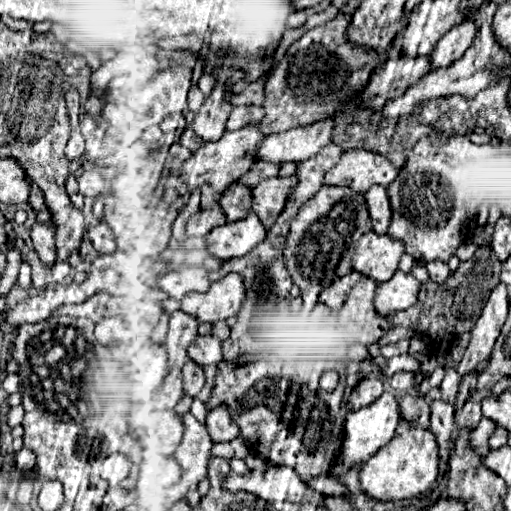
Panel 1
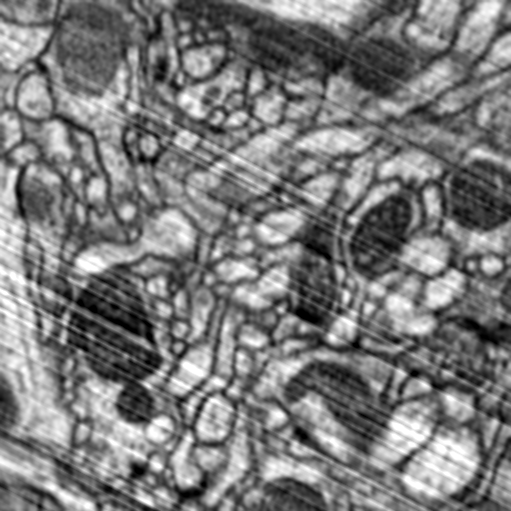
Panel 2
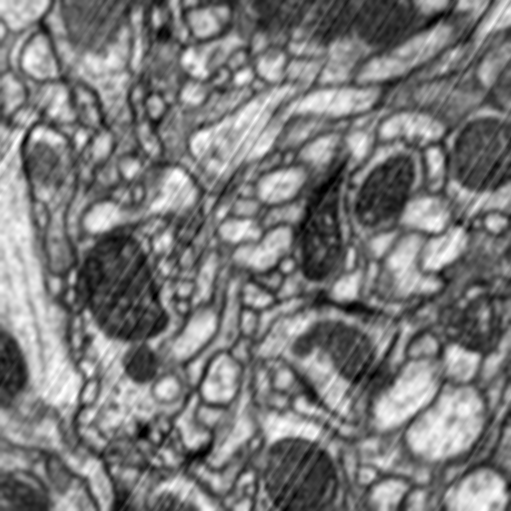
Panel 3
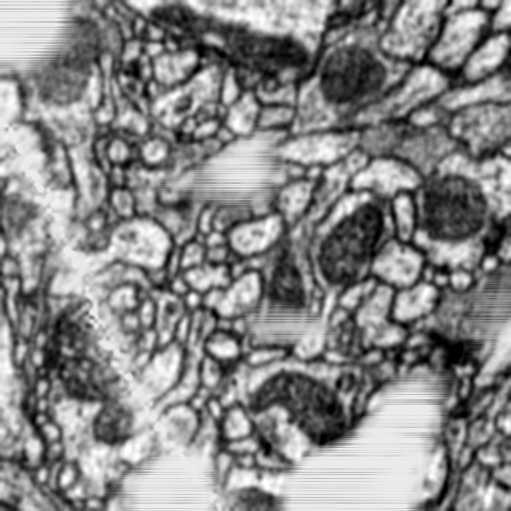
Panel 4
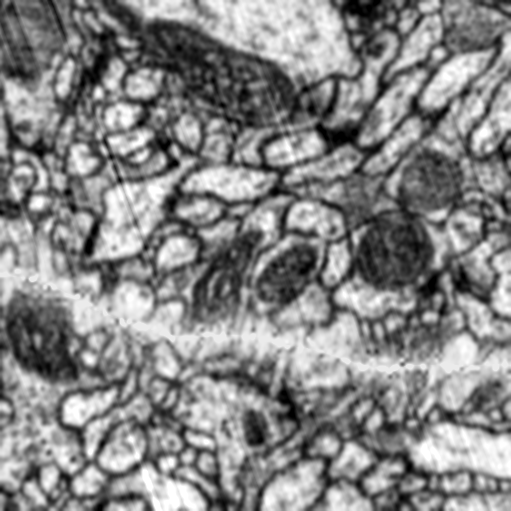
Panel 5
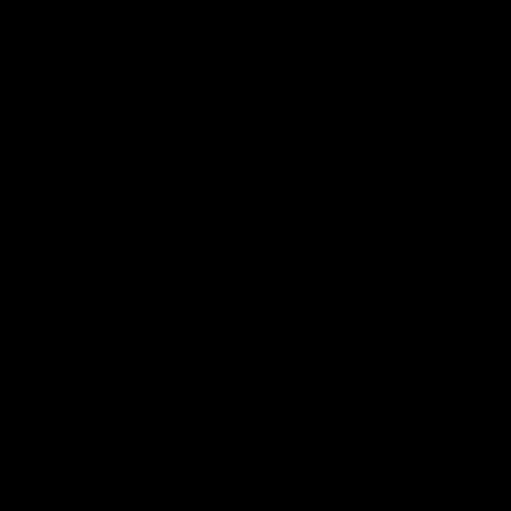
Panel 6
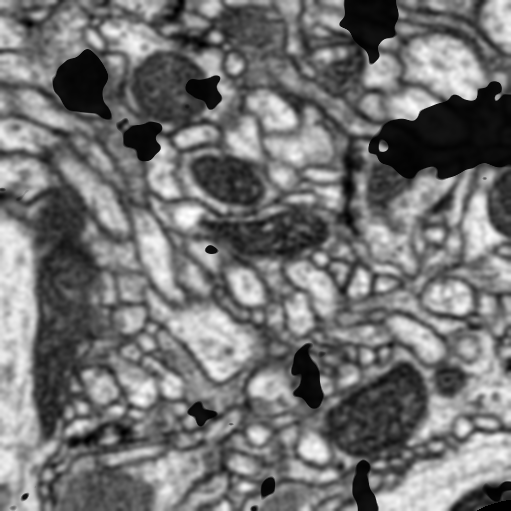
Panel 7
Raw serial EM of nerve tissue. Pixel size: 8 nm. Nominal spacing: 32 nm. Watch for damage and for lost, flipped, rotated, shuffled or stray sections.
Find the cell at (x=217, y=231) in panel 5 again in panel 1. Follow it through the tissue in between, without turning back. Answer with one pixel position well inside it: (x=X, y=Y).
(x=268, y=199)

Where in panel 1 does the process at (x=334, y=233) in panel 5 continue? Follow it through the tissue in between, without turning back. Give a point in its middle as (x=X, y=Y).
(x=359, y=170)

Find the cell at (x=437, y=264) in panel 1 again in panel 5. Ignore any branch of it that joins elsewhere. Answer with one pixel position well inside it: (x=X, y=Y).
(x=395, y=322)

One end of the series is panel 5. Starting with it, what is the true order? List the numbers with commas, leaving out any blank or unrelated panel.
5, 7, 3, 2, 4, 1

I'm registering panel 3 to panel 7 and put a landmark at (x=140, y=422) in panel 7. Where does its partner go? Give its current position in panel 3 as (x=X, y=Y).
(x=166, y=53)

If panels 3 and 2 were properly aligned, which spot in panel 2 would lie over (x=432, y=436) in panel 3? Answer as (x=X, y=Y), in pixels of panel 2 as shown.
(x=425, y=478)

